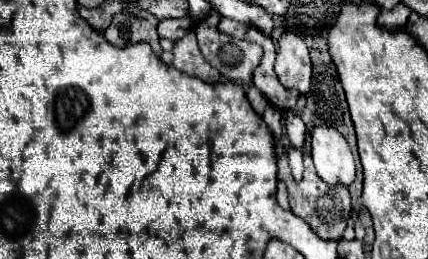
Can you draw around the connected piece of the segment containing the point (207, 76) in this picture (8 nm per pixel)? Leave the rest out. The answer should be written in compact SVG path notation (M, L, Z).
M189 31L183 39L175 41L173 55L175 55L175 59L173 59L175 69L185 71L189 75L195 75L207 83L219 81L219 73L213 67L209 67L209 63L203 59L197 37L193 31Z

